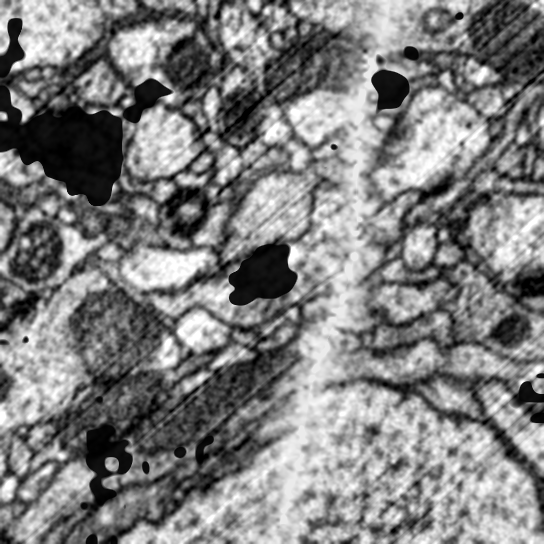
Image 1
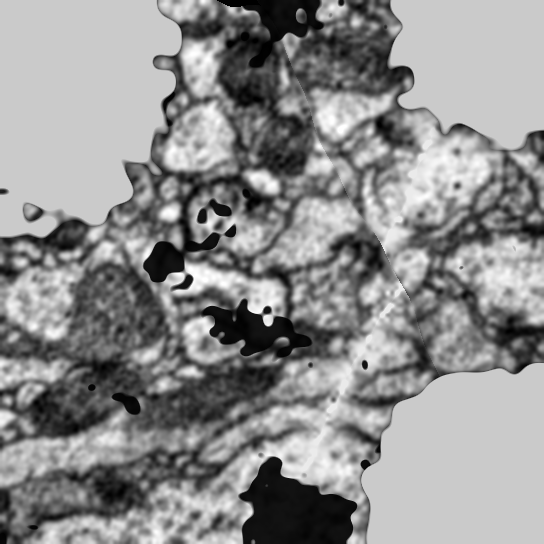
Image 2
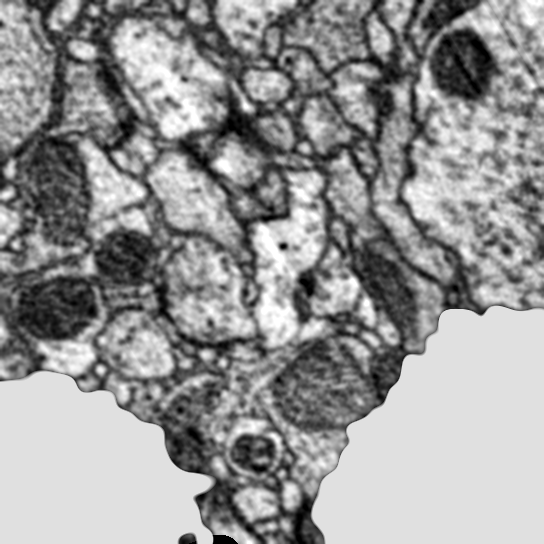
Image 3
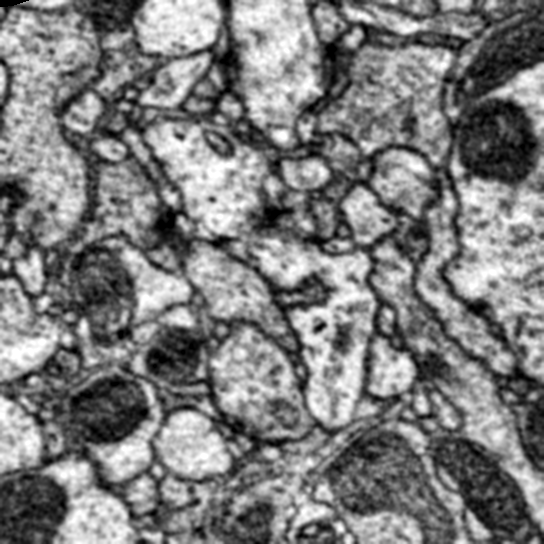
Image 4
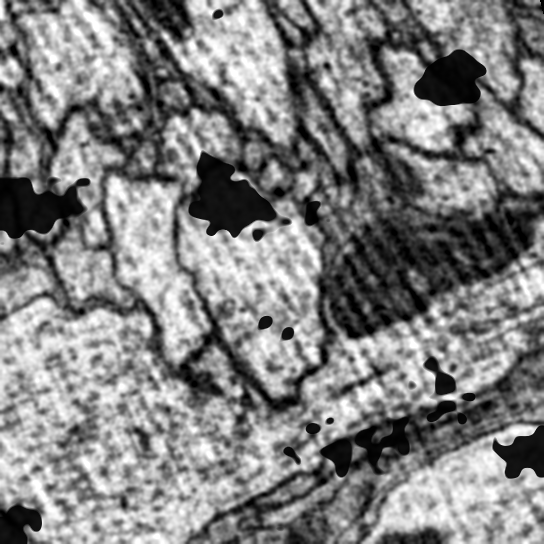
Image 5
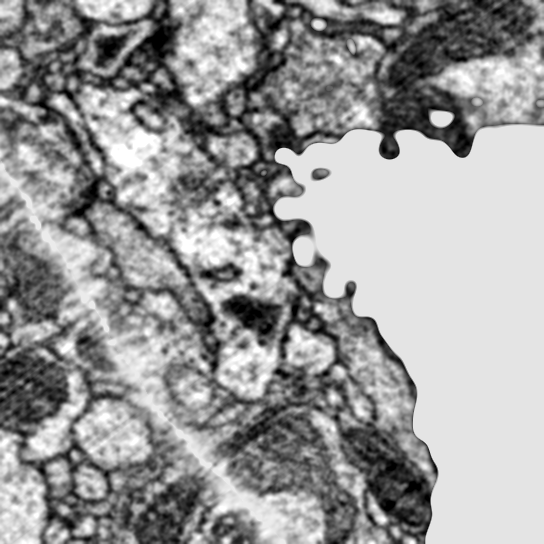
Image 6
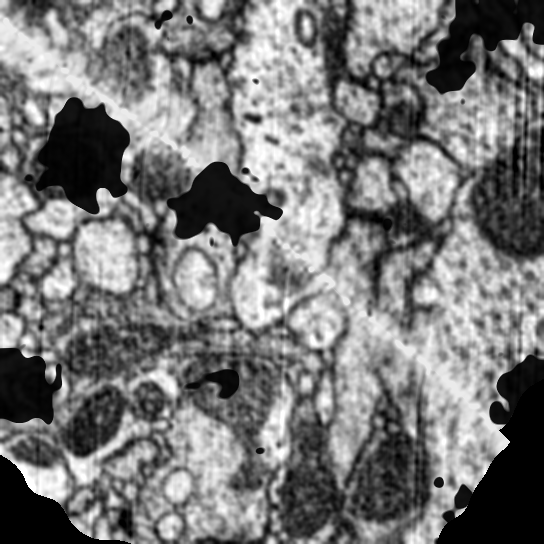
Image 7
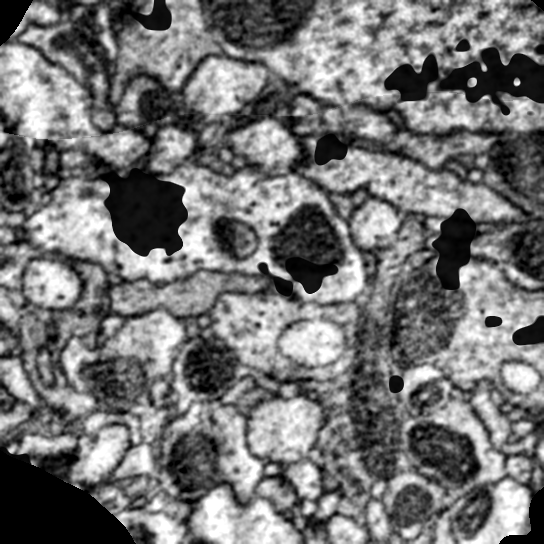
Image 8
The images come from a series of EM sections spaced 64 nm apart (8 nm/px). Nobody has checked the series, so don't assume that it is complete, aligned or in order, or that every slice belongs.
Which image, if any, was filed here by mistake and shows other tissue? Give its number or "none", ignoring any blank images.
5

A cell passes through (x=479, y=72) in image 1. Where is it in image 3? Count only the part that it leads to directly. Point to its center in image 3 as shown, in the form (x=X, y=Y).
(x=58, y=17)

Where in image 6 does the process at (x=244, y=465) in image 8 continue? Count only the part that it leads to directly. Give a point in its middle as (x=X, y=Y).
(x=37, y=394)

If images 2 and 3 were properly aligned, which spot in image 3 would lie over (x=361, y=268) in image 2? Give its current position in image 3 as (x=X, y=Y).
(x=225, y=158)

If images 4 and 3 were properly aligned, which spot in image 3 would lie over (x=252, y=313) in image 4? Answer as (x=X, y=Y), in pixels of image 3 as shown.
(x=207, y=220)

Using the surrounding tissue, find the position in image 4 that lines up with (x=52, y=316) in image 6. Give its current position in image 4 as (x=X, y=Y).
(x=125, y=333)

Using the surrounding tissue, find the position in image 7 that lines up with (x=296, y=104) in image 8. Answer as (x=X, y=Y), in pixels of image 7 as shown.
(x=420, y=257)

